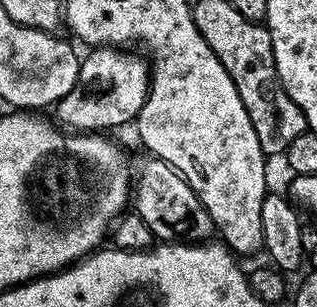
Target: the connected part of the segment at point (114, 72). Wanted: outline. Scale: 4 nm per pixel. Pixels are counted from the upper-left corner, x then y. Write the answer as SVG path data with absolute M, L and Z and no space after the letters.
M93 47L88 50L89 54L81 57L79 75L75 79L75 87L58 101L55 106L55 121L58 126L69 131L79 133L96 134L98 131L109 131L105 129L117 129L120 125L132 122L141 113L143 103L149 94L149 79L151 76L150 66L144 56L136 57L133 51L126 51L121 47Z

